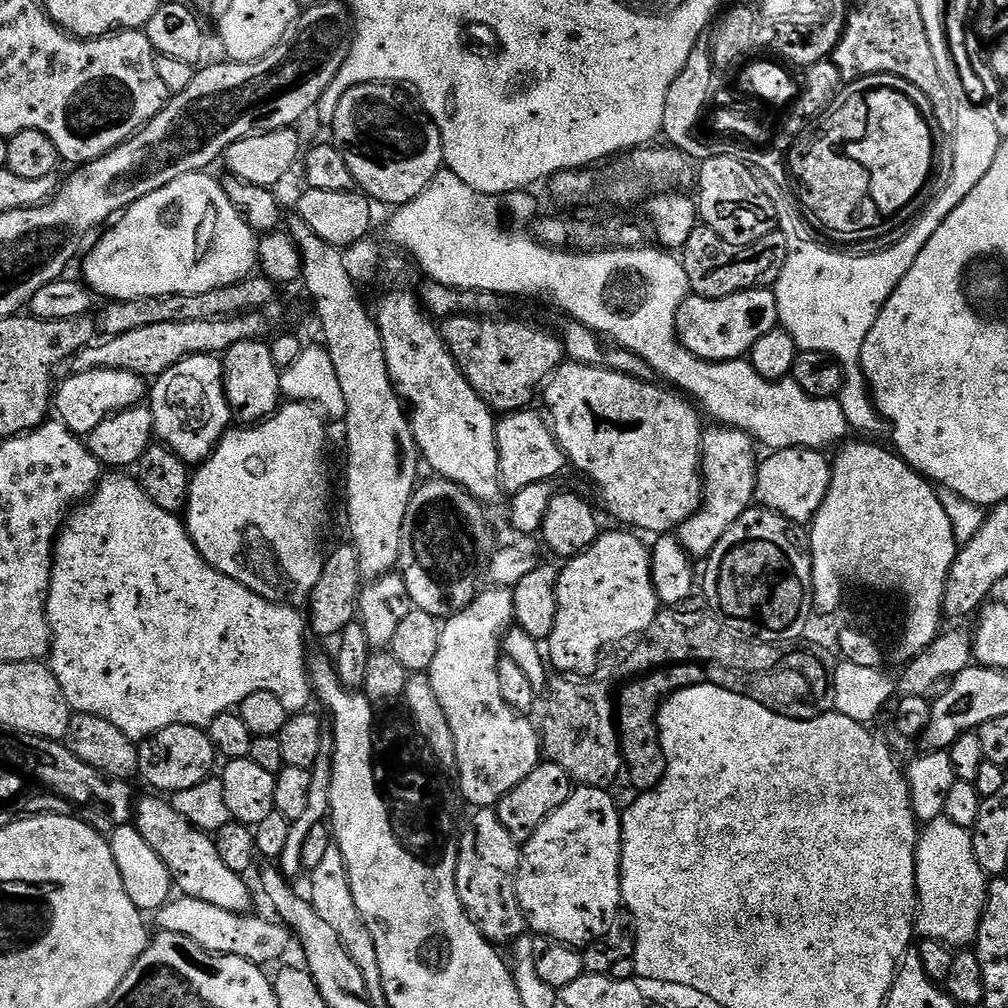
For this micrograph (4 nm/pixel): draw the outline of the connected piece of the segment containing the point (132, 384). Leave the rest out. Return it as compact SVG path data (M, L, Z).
M95 368L89 372L77 372L69 375L69 377L69 380L61 388L59 385L55 389L54 412L61 424L65 424L71 432L75 432L81 438L87 437L88 433L94 430L94 426L98 426L105 418L112 416L115 412L137 407L143 401L140 399L143 396L145 399L146 396L145 377L134 374L133 372L127 372L121 368Z

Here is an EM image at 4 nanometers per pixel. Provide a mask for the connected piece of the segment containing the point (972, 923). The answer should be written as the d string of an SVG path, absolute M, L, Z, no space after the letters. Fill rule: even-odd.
M945 815L939 816L936 820L927 821L923 825L916 842L916 902L918 911L916 913L915 931L925 940L941 940L943 944L949 946L968 946L973 943L980 929L980 919L984 917L984 902L988 899L989 881L986 879L986 873L982 866L978 866L978 858L974 858L974 846L972 845L972 833L962 826L954 826Z

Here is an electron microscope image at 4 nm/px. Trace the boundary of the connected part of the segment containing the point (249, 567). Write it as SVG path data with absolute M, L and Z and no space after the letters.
M285 403L259 424L236 426L225 432L224 437L220 439L220 445L214 449L210 459L204 461L191 473L192 485L188 491L186 527L194 546L210 566L234 578L242 586L254 590L254 594L272 600L276 604L307 605L314 586L318 586L318 578L322 578L322 566L326 556L323 551L320 553L320 528L328 524L328 503L332 500L332 476L328 473L327 462L324 461L324 451L328 448L328 432L324 429L324 424L326 425L325 417L317 409L306 404Z

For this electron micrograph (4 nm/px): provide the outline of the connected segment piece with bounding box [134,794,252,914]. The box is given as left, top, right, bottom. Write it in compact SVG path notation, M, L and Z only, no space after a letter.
M156 794L148 795L152 796L144 796L141 800L139 797L135 801L134 827L142 834L145 845L158 857L163 871L165 868L172 875L177 893L210 902L210 906L222 906L222 910L247 913L252 904L248 884L244 881L247 879L241 873L232 872L230 866L222 862L215 839L209 833L195 828L182 814L178 814L178 810L167 799Z

